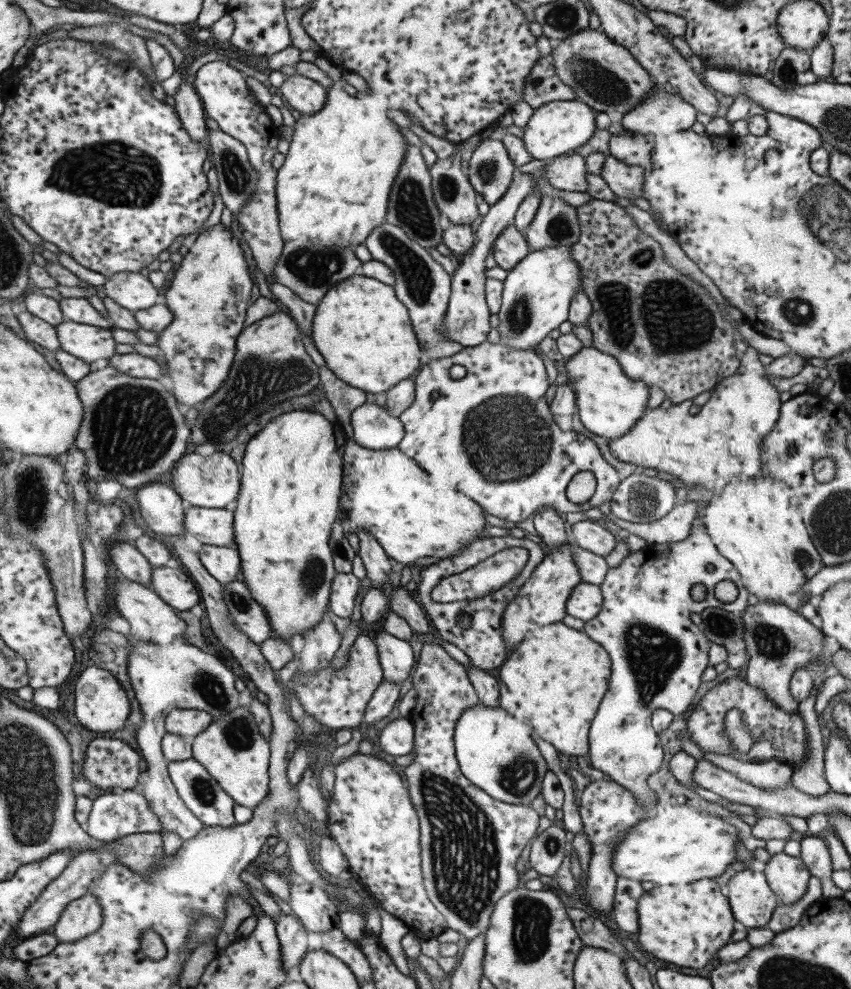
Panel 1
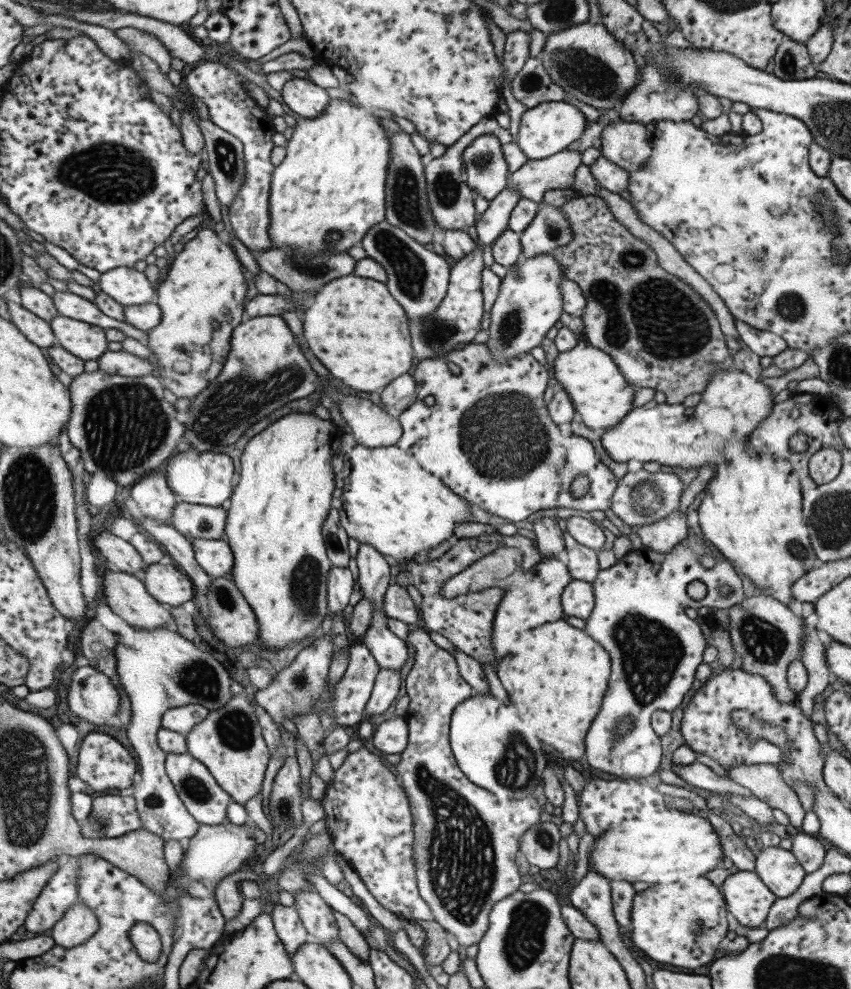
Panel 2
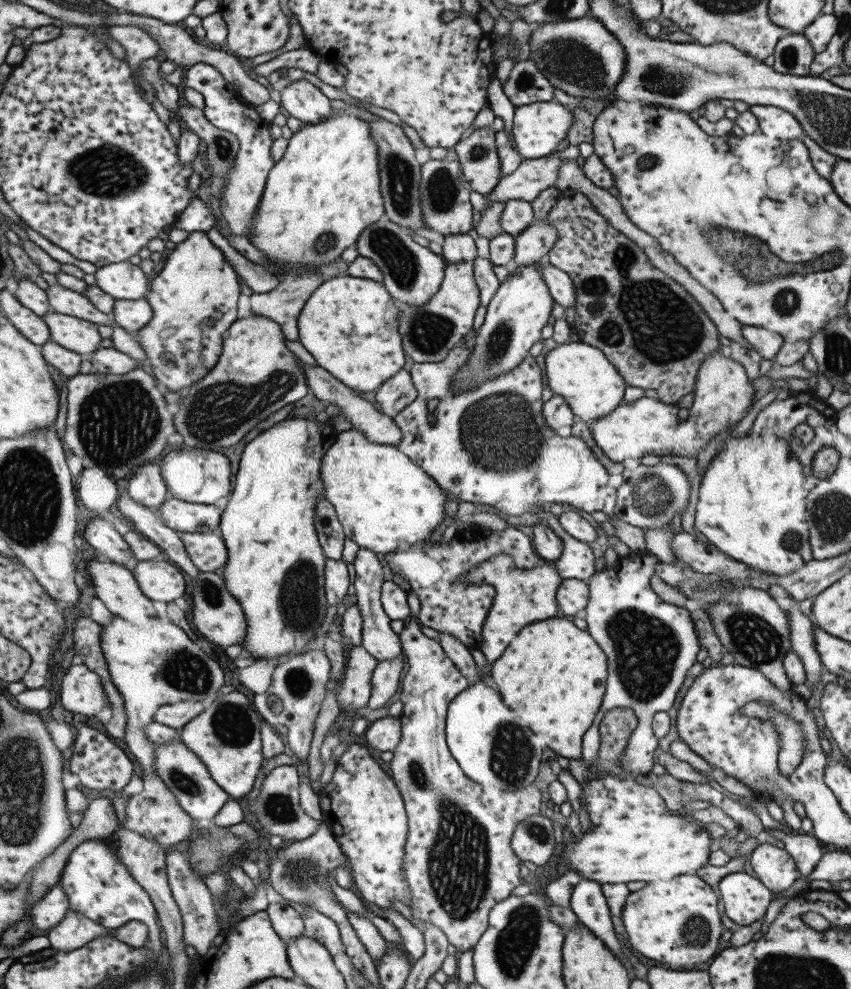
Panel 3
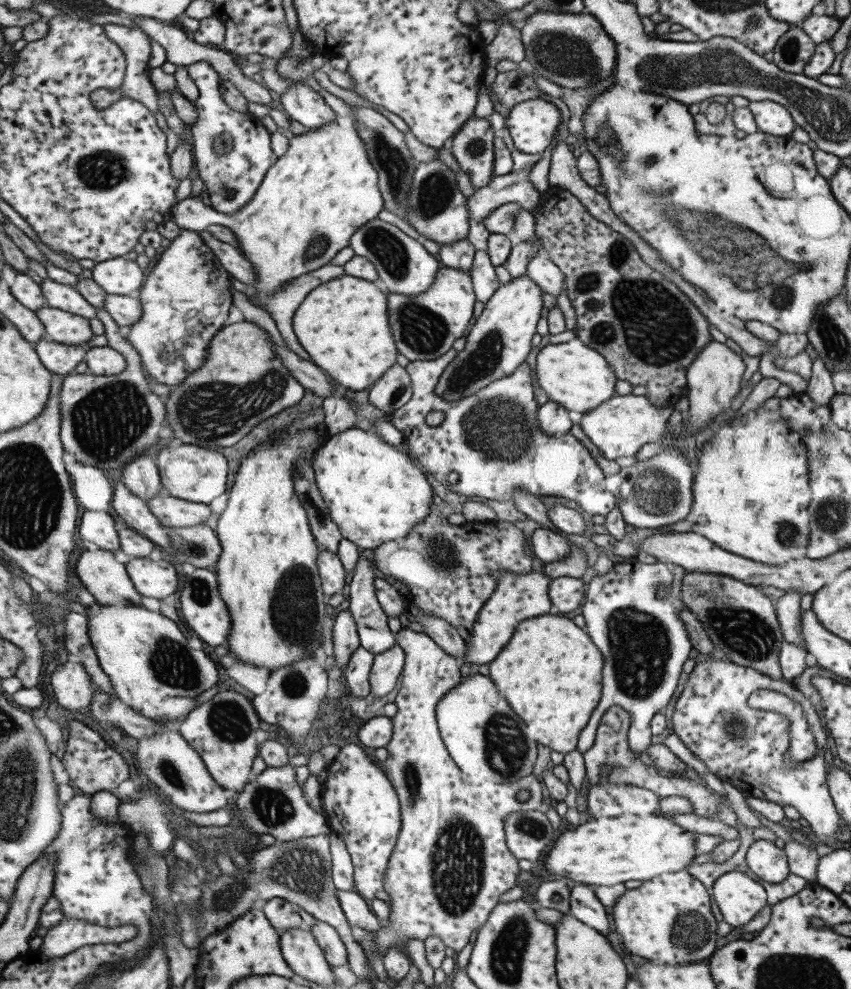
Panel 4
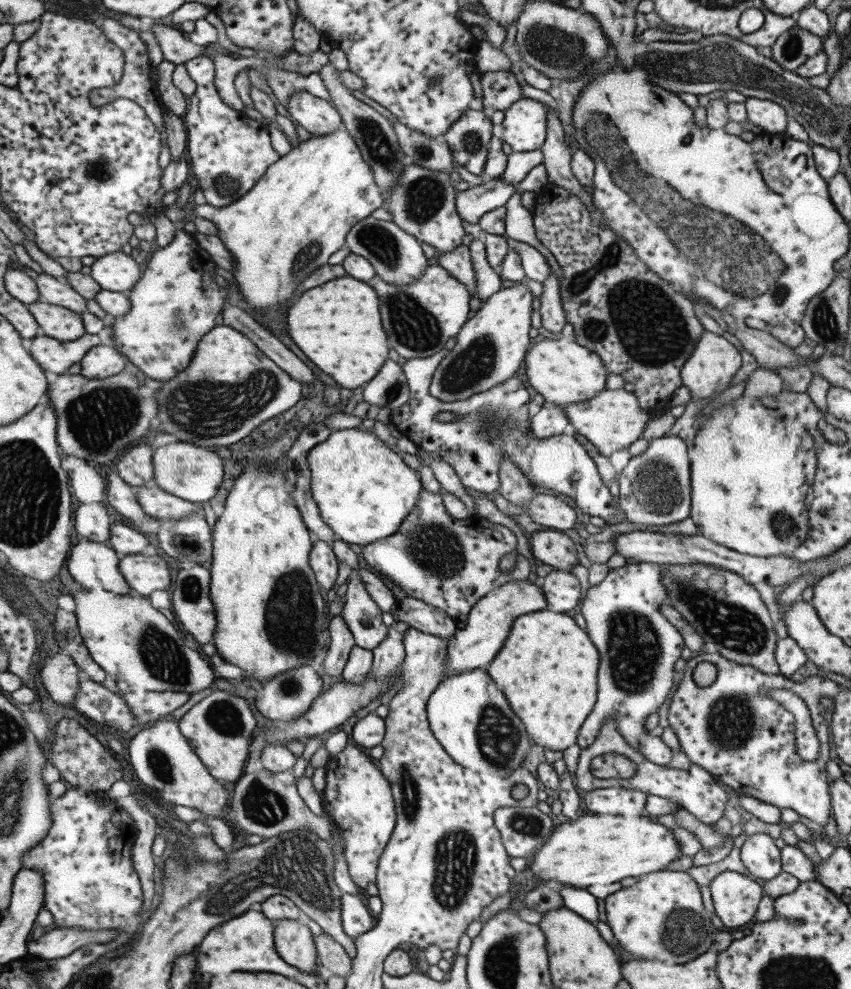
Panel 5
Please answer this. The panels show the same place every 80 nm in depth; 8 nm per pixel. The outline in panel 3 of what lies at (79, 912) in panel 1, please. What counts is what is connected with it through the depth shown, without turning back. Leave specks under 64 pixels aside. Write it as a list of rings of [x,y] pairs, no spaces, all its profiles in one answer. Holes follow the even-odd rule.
[[[67,910],[65,917],[55,927],[49,929],[46,937],[50,949],[69,953],[96,938],[100,939],[104,934],[105,928],[75,911]]]

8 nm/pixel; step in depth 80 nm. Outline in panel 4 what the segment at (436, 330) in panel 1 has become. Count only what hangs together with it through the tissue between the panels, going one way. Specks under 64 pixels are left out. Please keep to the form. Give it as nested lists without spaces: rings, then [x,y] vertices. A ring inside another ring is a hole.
[[[372,218],[361,225],[349,237],[348,246],[355,255],[365,257],[371,262],[376,270],[378,283],[384,291],[404,295],[422,293],[432,281],[435,271],[442,266],[435,255],[427,253],[419,242],[405,235],[396,226],[378,218]]]

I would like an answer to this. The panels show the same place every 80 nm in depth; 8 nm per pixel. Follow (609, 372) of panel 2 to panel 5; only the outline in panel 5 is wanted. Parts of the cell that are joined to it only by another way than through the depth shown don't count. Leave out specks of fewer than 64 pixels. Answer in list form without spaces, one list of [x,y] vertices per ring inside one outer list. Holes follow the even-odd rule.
[[[573,338],[543,339],[529,346],[522,358],[525,364],[525,378],[529,386],[541,394],[545,403],[565,408],[571,404],[592,399],[601,389],[606,388],[606,372],[601,359],[588,348],[577,344]]]

